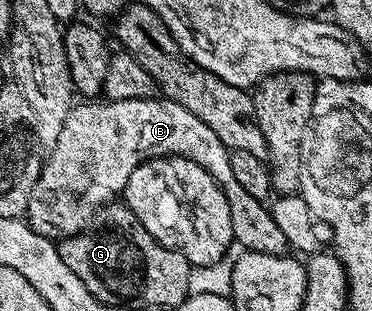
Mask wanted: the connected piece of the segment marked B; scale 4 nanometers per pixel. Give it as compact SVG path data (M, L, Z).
M166 95L120 101L87 99L72 105L69 119L65 119L65 127L61 127L57 143L46 156L43 169L33 187L33 195L29 195L25 220L33 231L56 243L91 228L100 209L112 204L122 194L129 175L133 175L133 171L137 171L139 164L145 161L160 157L184 157L197 163L197 167L209 171L211 178L224 191L230 190L233 185L231 154L225 143L221 143L216 133L204 121L197 119L193 111L181 107L181 103L171 100Z

